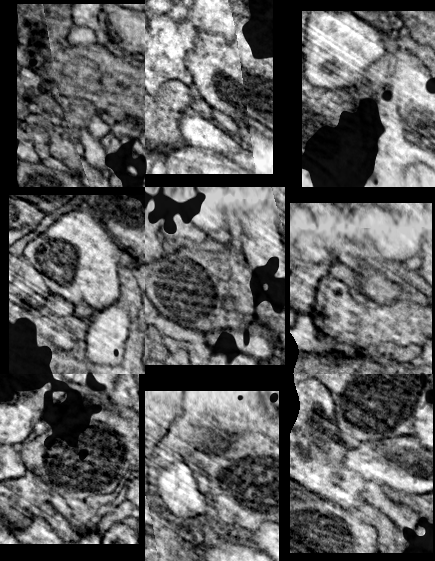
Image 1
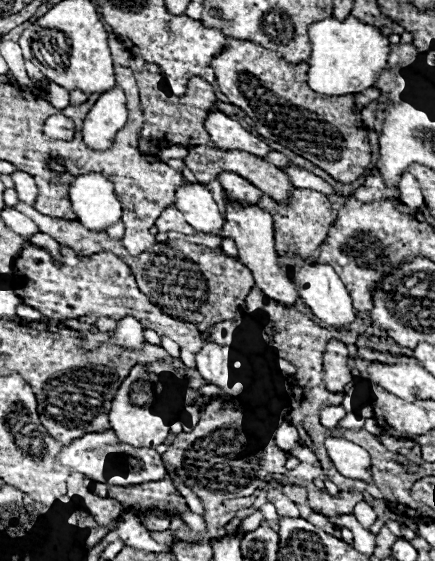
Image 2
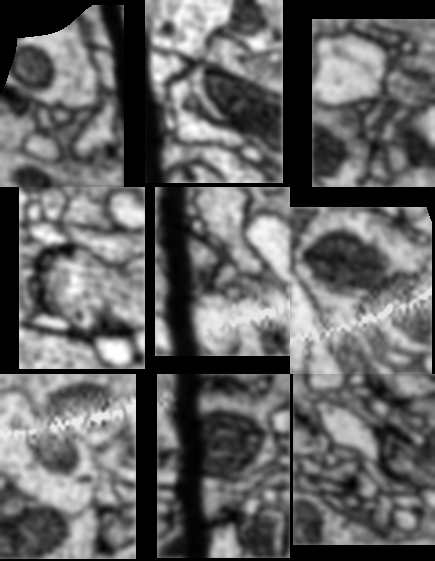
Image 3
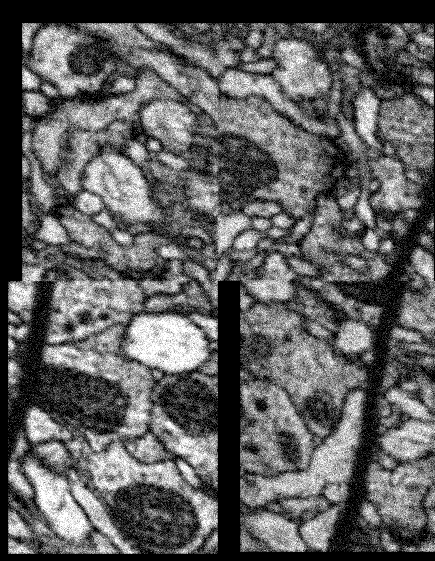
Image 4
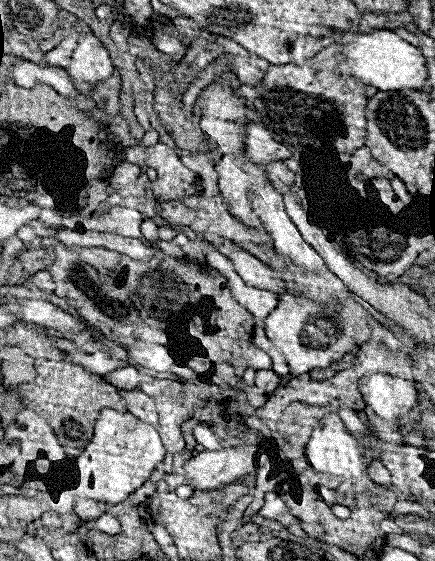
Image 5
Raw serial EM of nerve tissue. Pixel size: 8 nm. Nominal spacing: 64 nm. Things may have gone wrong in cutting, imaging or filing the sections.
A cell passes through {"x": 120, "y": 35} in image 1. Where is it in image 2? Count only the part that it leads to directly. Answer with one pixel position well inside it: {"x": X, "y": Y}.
{"x": 406, "y": 421}

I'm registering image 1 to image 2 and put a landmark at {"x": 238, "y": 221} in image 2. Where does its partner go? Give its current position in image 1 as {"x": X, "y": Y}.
{"x": 245, "y": 224}

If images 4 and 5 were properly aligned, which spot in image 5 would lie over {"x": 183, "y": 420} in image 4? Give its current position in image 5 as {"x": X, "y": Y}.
{"x": 395, "y": 136}

